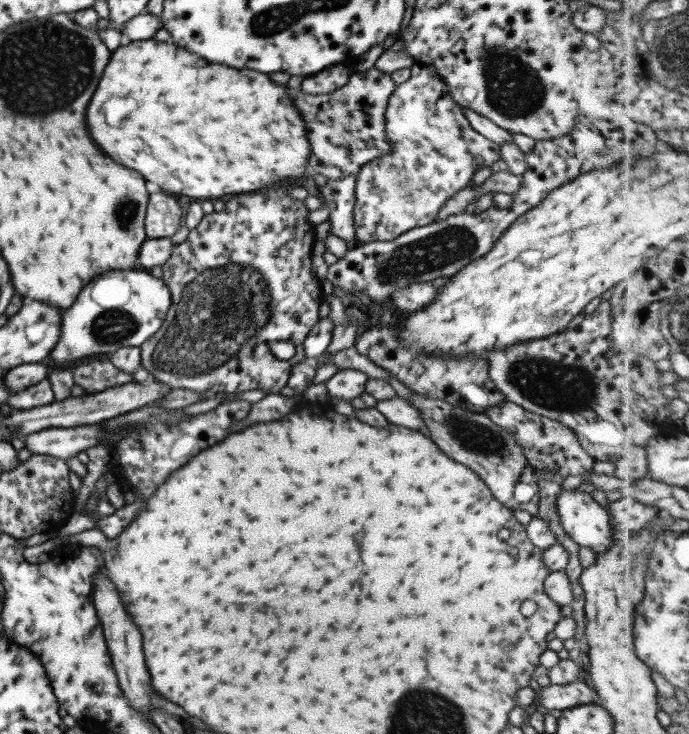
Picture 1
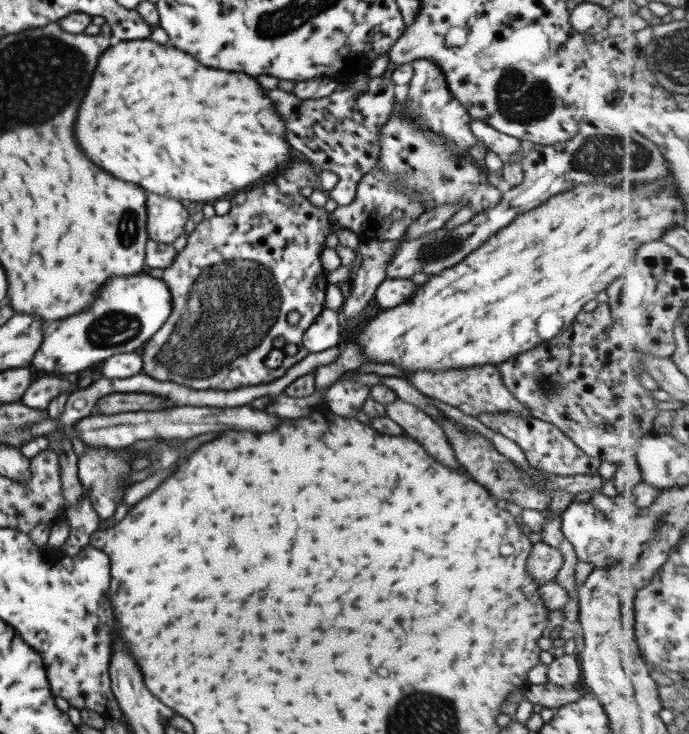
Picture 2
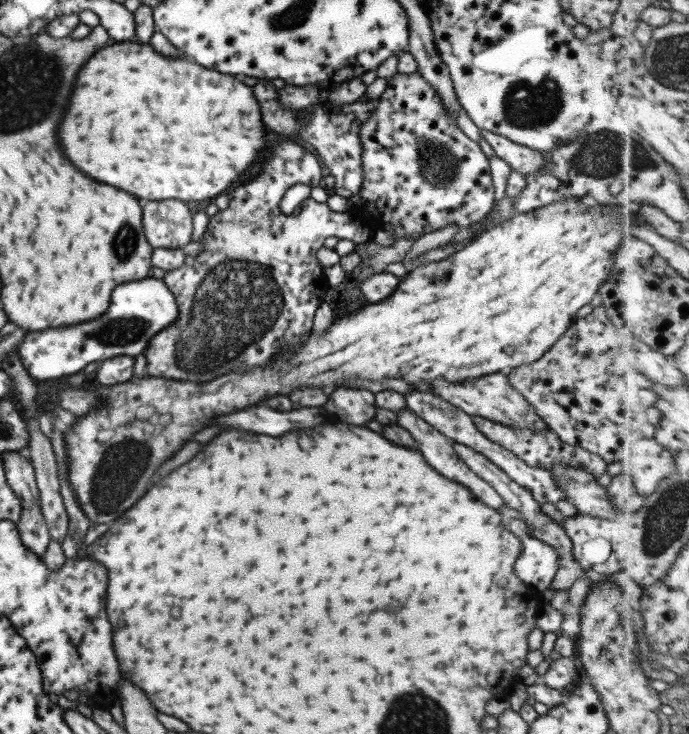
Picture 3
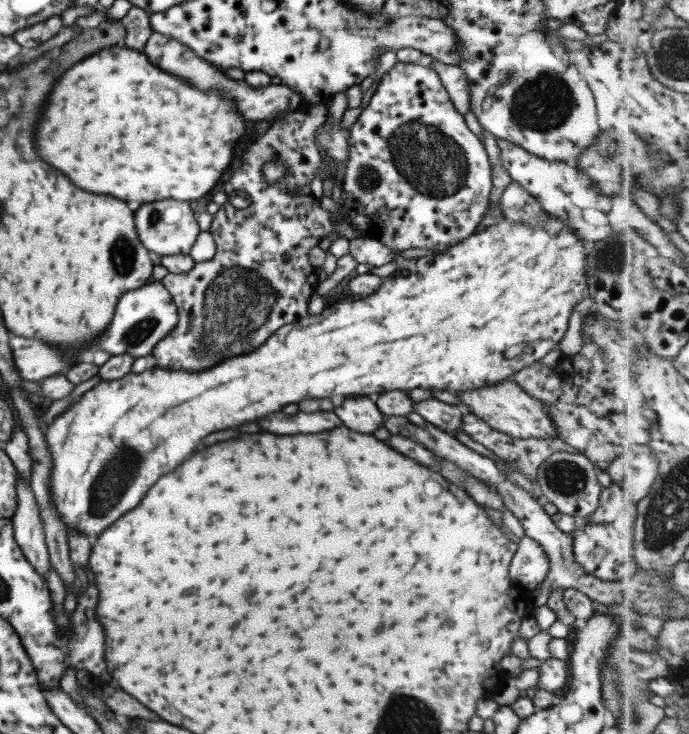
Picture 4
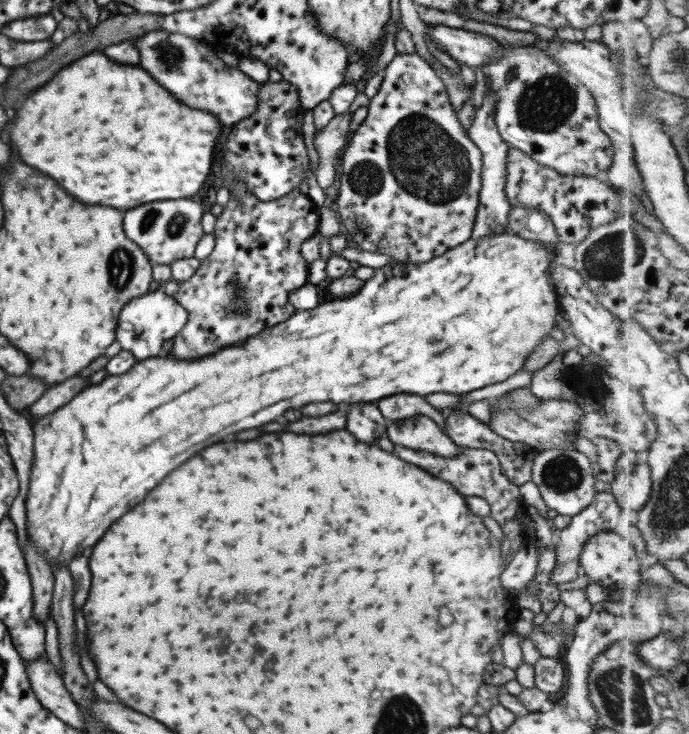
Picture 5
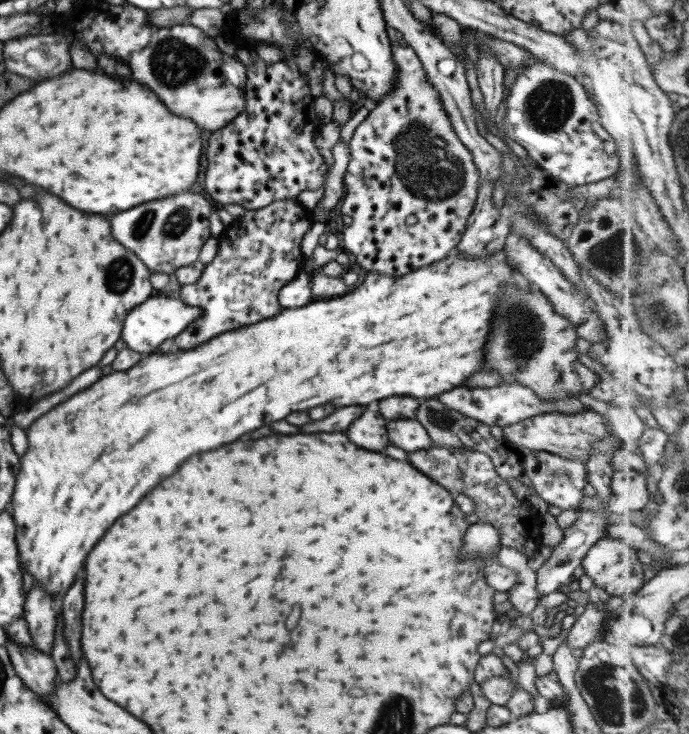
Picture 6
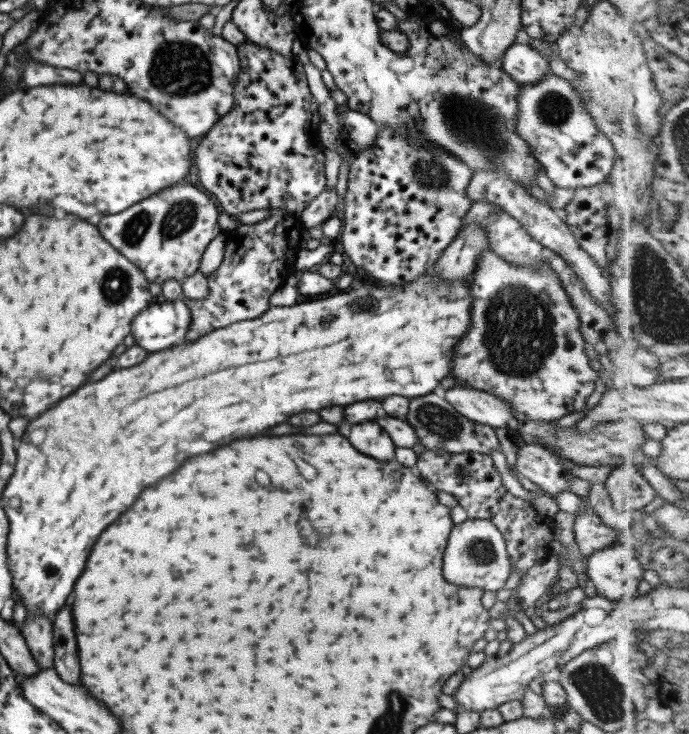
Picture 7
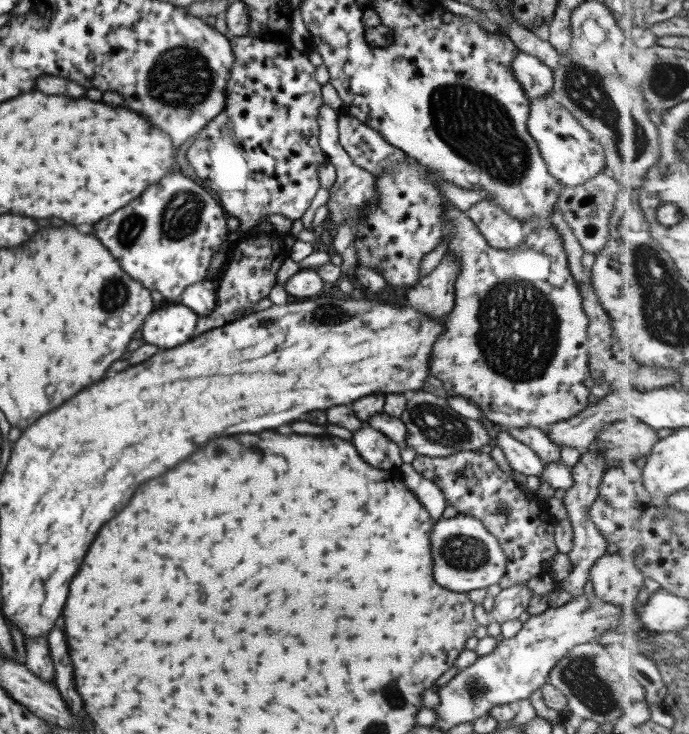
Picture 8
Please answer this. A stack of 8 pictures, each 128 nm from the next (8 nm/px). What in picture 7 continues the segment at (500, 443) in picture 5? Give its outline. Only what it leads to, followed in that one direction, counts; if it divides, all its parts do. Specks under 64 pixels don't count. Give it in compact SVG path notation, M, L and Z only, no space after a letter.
M435 393L410 400L410 408L405 419L416 428L418 440L426 449L442 449L447 453L480 452L488 454L492 450L501 450L493 427L472 422L465 416L456 414L455 408L446 399Z

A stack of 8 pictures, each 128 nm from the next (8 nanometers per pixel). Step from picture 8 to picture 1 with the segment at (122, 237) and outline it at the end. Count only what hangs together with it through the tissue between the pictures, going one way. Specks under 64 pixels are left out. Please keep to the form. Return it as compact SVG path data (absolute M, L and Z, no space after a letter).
M152 194L147 202L145 236L147 239L171 238L180 228L182 209L176 198Z

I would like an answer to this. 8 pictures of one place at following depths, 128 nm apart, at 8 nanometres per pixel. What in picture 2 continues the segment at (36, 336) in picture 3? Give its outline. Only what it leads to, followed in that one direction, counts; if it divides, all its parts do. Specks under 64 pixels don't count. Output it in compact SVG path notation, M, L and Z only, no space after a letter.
M144 272L110 277L95 293L88 309L44 325L44 340L34 354L30 367L35 371L75 375L121 352L139 351L150 340L172 312L173 301L167 284Z

